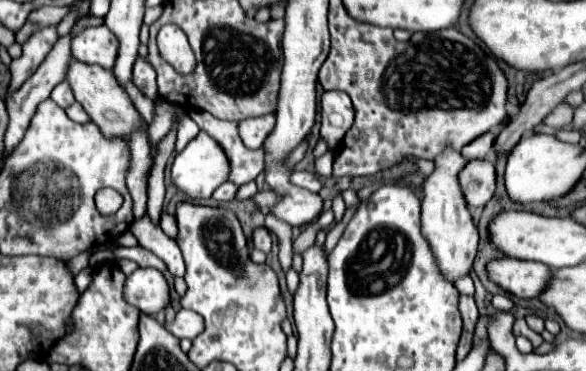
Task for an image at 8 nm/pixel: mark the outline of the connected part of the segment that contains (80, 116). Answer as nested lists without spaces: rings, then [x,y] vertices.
[[[79,103],[69,105],[69,107],[67,107],[67,115],[69,115],[73,121],[77,121],[77,123],[85,123],[85,121],[89,121],[89,115],[83,111],[83,107],[81,107]]]

